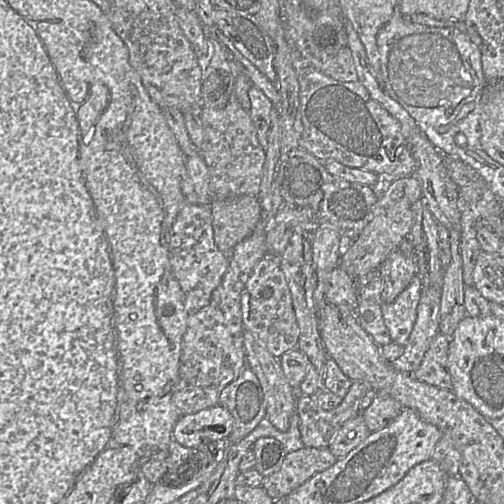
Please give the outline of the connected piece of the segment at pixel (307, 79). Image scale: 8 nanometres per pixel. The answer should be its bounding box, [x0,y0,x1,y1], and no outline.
[299,66,416,180]

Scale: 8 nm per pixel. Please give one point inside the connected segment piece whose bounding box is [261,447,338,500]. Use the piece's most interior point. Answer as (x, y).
(298, 466)

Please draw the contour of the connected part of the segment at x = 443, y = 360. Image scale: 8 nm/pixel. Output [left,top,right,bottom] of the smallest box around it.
[412,332,452,390]

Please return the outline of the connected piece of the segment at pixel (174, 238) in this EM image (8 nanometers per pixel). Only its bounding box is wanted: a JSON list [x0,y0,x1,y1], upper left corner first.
[168,203,230,314]

